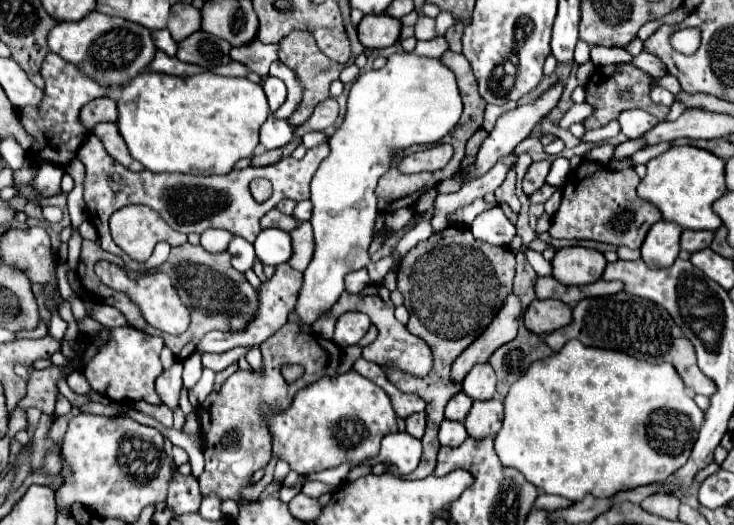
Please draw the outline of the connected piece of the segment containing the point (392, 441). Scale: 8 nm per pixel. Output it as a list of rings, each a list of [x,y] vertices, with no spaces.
[[[394,432],[384,436],[382,450],[376,458],[365,460],[360,465],[368,465],[371,468],[380,462],[392,462],[398,470],[398,474],[410,474],[422,456],[422,444],[414,436],[408,436],[406,432]]]

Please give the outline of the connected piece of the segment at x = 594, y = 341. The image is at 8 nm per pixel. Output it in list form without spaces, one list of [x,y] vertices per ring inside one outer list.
[[[620,292],[620,294],[612,294],[612,296],[584,298],[574,306],[572,312],[574,312],[574,322],[570,326],[544,336],[544,342],[548,342],[548,346],[554,352],[558,352],[568,340],[576,338],[584,346],[626,352],[626,354],[646,360],[646,362],[670,362],[678,370],[684,384],[694,394],[702,394],[702,396],[710,398],[716,392],[716,384],[700,372],[690,340],[674,324],[674,320],[668,316],[668,312],[664,308],[660,308],[658,304],[638,298],[638,296],[630,296],[626,292]]]

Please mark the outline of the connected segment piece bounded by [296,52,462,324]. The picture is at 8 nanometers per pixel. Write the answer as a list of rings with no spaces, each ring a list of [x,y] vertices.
[[[400,52],[388,58],[380,70],[370,70],[358,76],[348,94],[348,110],[342,124],[330,136],[330,154],[316,170],[310,186],[312,202],[312,228],[316,240],[316,252],[308,268],[304,270],[304,286],[298,296],[296,314],[304,324],[314,324],[316,318],[326,312],[344,292],[344,276],[352,270],[368,266],[368,248],[374,238],[374,224],[378,218],[376,208],[376,184],[390,170],[394,154],[412,144],[436,144],[442,140],[460,120],[462,98],[458,94],[456,78],[436,58],[420,58],[412,52]]]

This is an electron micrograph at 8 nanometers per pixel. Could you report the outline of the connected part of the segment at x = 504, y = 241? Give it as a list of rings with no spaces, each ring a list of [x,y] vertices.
[[[500,206],[490,208],[476,216],[476,220],[468,228],[476,238],[494,246],[508,246],[512,236],[516,234],[514,224],[504,216]]]

